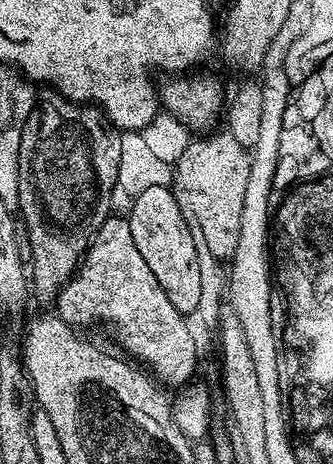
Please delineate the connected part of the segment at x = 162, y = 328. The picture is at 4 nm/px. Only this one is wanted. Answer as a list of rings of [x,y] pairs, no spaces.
[[[126,216],[108,217],[107,222],[95,232],[75,276],[60,288],[59,296],[54,298],[53,305],[54,312],[72,327],[91,325],[94,321],[104,321],[105,324],[111,325],[120,347],[124,349],[122,352],[132,353],[136,362],[144,361],[139,363],[146,366],[160,382],[192,380],[190,377],[195,373],[197,352],[189,335],[185,316],[177,311],[177,307],[173,307],[173,303],[169,303],[169,295],[165,295],[161,283],[157,283],[157,275],[149,271],[149,263],[145,263],[141,251],[137,251],[137,243],[133,243],[131,234],[131,222]]]

